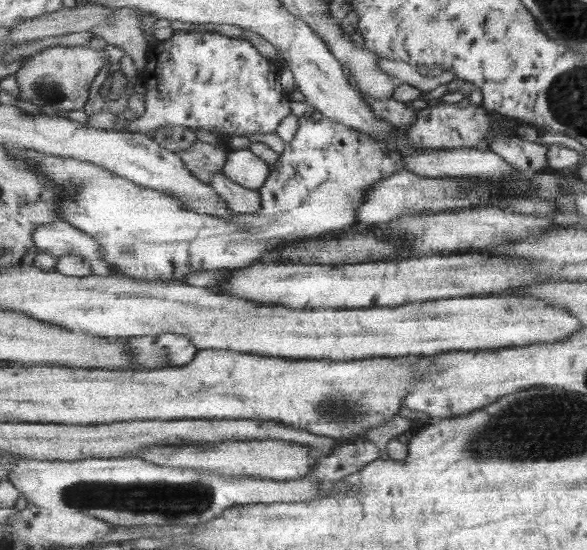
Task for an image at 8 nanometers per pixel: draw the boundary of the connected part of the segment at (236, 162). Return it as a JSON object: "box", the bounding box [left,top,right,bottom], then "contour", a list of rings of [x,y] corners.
{"box":[223,149,271,190],"contour":[[[249,149],[231,150],[223,168],[223,172],[231,180],[251,190],[260,190],[267,182],[271,171],[271,165]]]}

